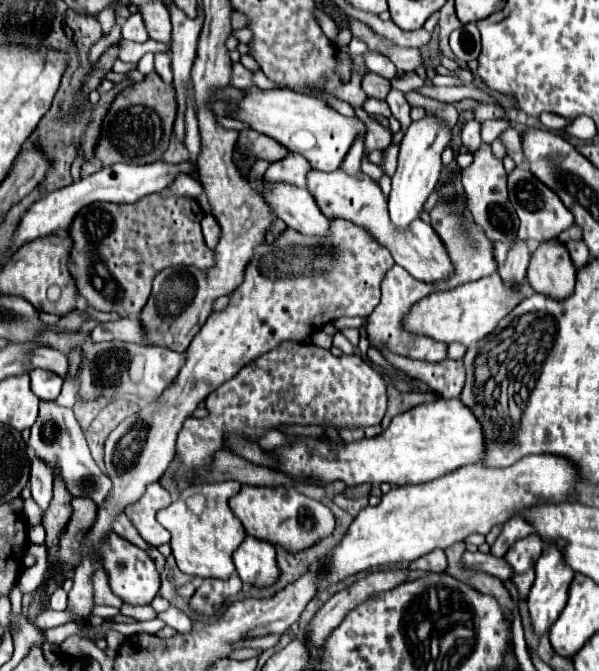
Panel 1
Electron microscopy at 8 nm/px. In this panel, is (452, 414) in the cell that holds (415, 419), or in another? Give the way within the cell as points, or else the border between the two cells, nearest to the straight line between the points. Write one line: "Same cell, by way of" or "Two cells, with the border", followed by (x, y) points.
Same cell, by way of (433, 414)

